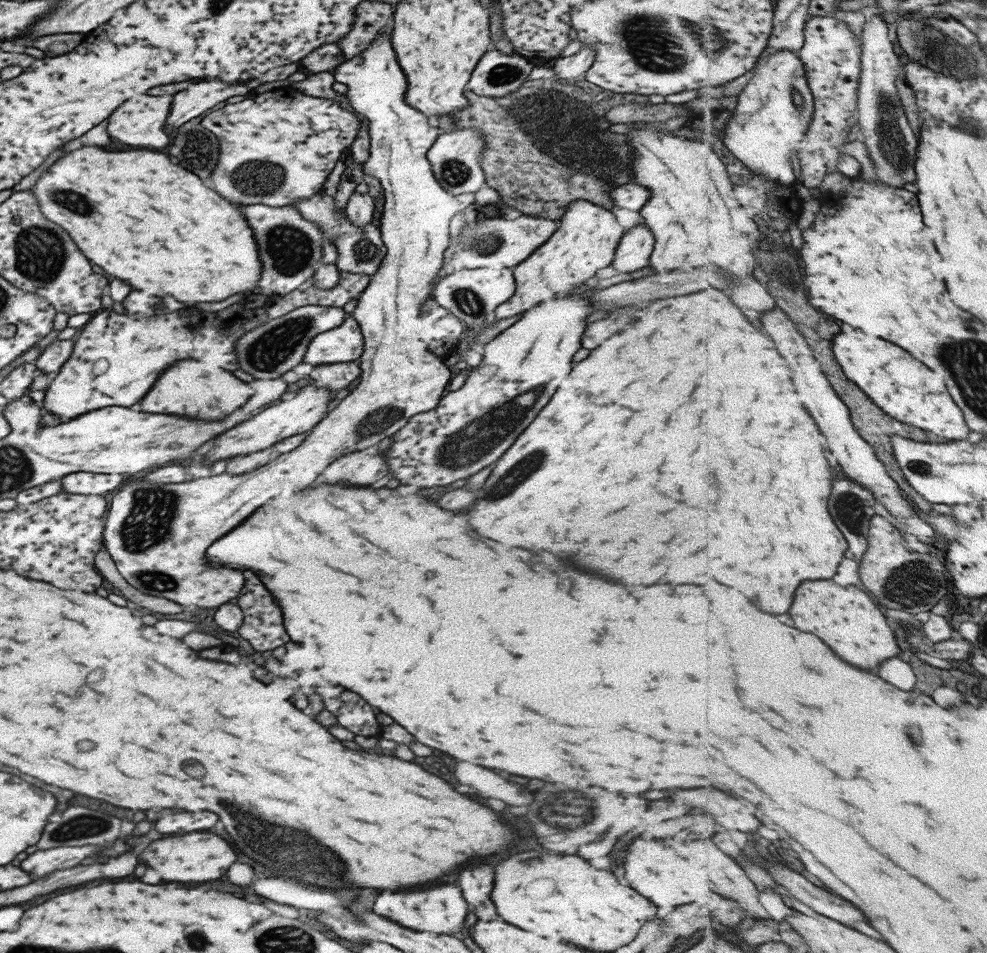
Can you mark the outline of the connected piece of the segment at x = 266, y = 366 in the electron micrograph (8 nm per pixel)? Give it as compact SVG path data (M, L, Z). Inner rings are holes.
M308 305L291 310L266 324L260 324L258 328L243 334L236 342L235 351L238 352L240 366L244 372L252 374L258 380L281 377L303 362L310 341L317 334L336 328L348 316L350 315L345 314L343 308L337 306Z

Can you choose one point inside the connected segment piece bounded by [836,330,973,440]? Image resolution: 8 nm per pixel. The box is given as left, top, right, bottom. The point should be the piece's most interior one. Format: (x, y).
(896, 380)

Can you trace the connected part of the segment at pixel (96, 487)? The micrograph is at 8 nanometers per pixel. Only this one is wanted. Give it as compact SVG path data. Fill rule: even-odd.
M76 472L61 478L64 492L83 495L104 495L118 488L127 479L123 474L88 474Z

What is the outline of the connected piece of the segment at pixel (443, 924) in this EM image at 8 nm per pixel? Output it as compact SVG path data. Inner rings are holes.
M434 884L424 888L414 888L410 892L392 892L384 890L378 894L374 912L390 918L394 922L400 922L406 928L420 930L420 932L432 932L434 934L456 934L456 930L462 930L462 922L468 914L468 904L462 896L462 890L456 884Z

